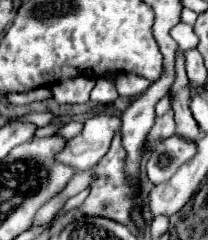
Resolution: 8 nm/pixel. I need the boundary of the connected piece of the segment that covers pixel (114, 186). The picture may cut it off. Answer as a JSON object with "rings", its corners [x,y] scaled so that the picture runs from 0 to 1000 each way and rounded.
{"rings":[[[577,558],[538,583],[519,642],[471,675],[452,750],[433,767],[433,817],[385,858],[394,892],[519,900],[558,925],[615,933],[615,867],[635,867],[635,817],[596,783],[596,617]]]}

